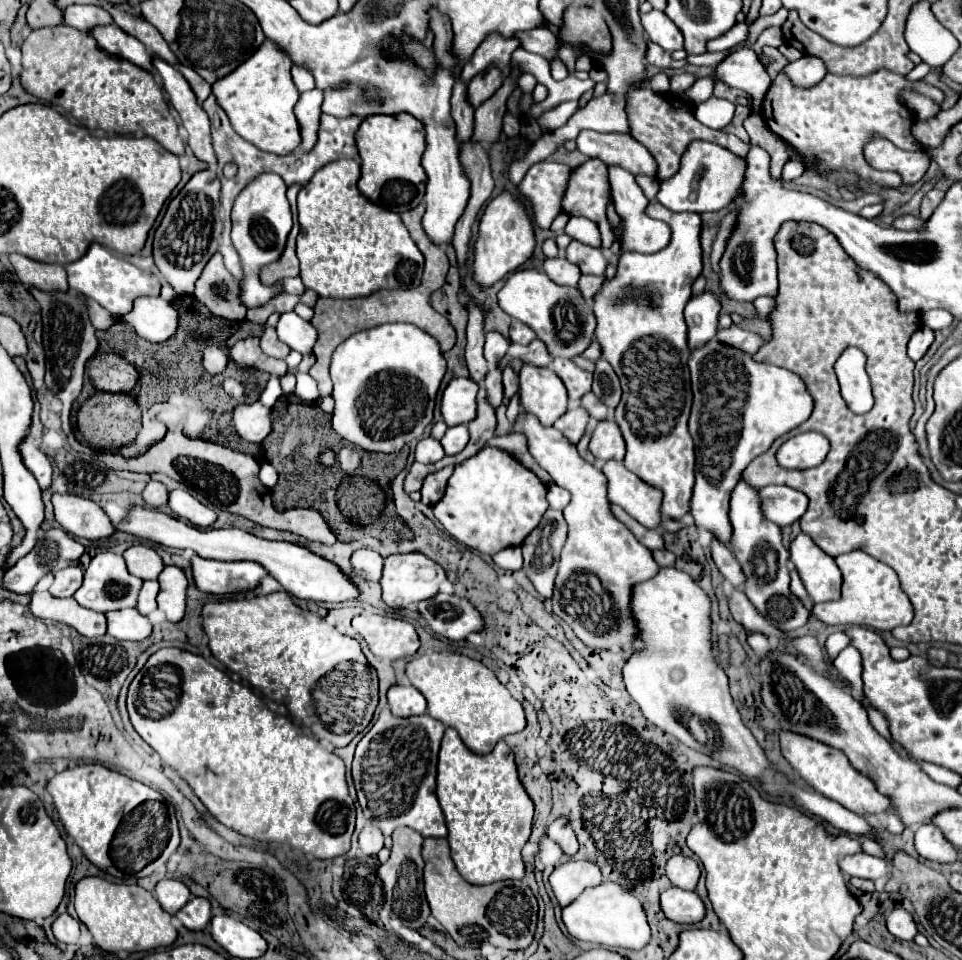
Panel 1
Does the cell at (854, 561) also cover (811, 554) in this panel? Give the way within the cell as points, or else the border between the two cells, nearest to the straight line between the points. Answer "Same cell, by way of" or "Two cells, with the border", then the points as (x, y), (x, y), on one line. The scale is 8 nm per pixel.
Two cells, with the border (813, 604), (837, 601), (840, 598), (843, 577), (835, 559)

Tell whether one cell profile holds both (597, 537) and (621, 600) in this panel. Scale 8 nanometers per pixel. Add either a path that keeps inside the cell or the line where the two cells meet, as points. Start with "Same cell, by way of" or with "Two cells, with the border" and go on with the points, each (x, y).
Same cell, by way of (609, 569)

